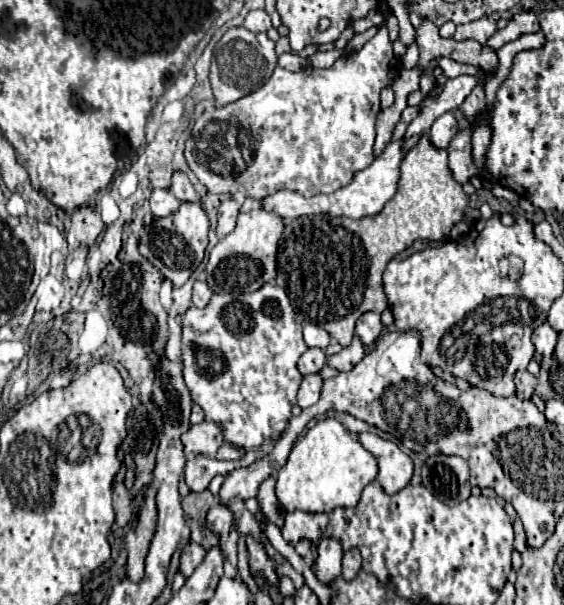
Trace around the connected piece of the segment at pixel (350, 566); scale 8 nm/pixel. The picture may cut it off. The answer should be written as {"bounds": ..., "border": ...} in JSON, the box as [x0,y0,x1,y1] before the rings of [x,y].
{"bounds":[342,549,362,579],"border":[[[356,549],[346,551],[344,553],[344,559],[342,559],[342,577],[344,579],[354,579],[356,573],[360,571],[360,567],[362,567],[360,551],[356,551]]]}

